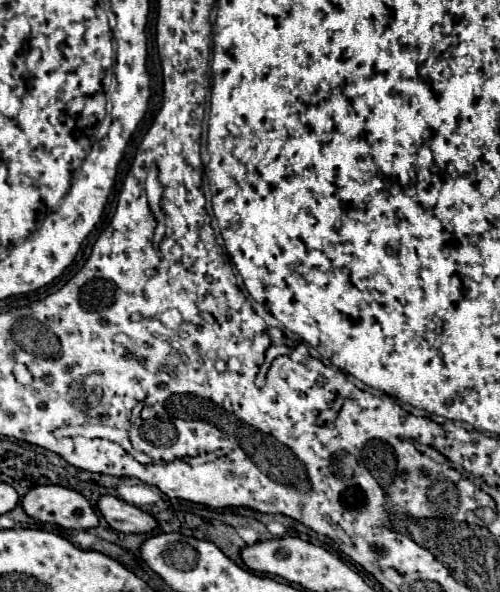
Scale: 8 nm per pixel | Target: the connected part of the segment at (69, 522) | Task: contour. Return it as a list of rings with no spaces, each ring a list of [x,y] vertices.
[[[35,486],[21,498],[21,506],[27,516],[63,528],[89,530],[99,524],[93,506],[79,492],[63,486]]]

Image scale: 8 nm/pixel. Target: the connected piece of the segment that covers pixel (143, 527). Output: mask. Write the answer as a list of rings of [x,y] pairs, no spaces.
[[[109,494],[101,496],[97,500],[97,508],[101,516],[107,520],[107,524],[117,532],[147,534],[157,528],[157,520],[151,514],[139,510],[133,504],[119,500],[117,496],[109,496]]]

